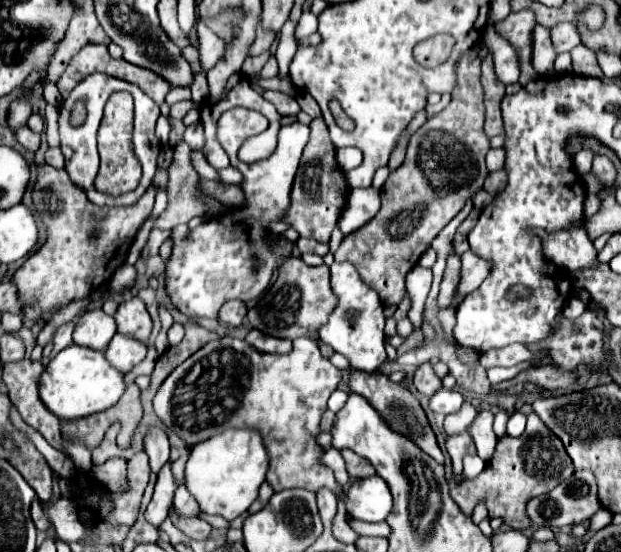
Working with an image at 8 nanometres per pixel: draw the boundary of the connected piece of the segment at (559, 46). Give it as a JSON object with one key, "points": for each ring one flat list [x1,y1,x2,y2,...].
{"points":[[558,24,554,28,554,48,556,48,556,54,562,54,562,52,570,52,574,46,580,44,580,36,576,32,576,26,572,24]]}

